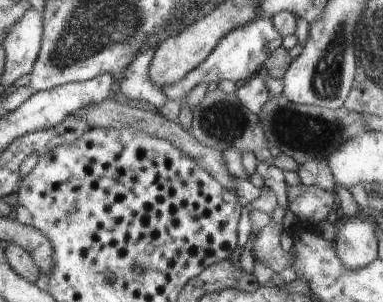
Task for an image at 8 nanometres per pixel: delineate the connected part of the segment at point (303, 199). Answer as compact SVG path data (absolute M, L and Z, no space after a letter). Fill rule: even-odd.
M300 183L288 187L287 192L289 209L303 222L312 225L318 225L332 213L336 205L336 194L341 194L336 188L326 191L316 184L309 186Z

